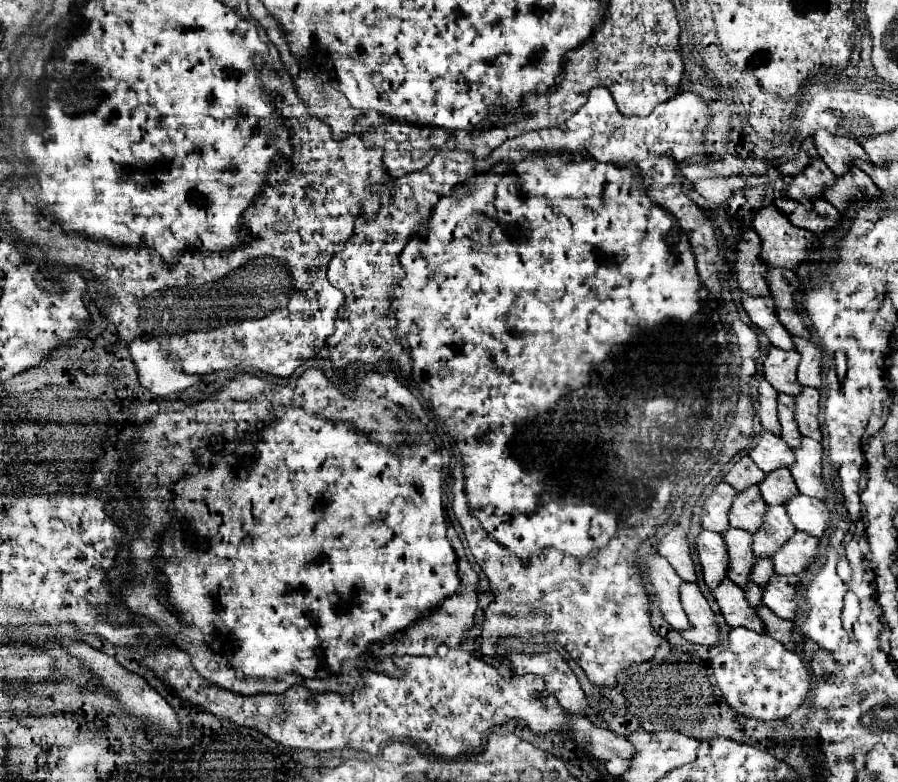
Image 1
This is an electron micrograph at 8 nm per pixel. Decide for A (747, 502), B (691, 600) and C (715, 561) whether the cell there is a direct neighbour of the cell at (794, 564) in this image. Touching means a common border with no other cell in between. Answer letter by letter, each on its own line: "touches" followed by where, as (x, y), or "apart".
A: apart
B: apart
C: apart

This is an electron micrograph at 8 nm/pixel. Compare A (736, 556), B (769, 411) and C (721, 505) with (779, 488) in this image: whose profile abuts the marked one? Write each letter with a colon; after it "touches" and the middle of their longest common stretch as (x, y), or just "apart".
A: apart
B: apart
C: apart

